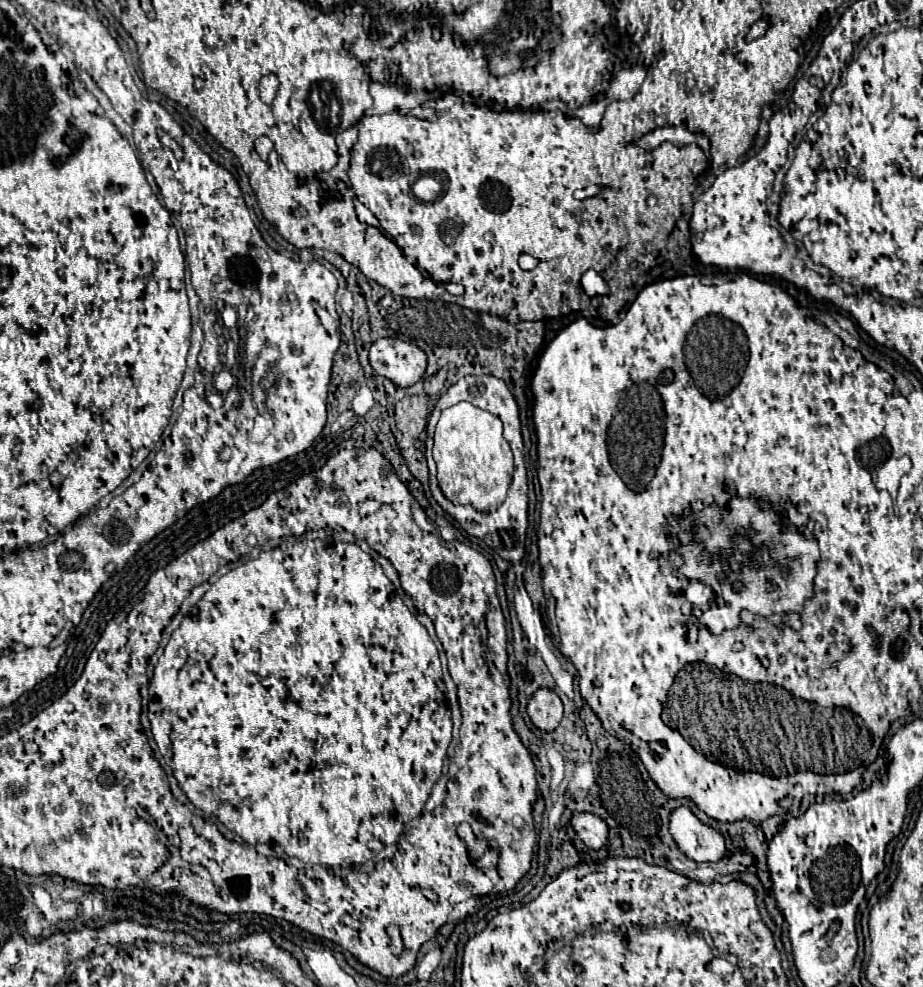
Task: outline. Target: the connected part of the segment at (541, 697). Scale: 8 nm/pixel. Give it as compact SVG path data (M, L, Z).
M541 687L527 705L527 713L531 721L541 729L541 731L553 731L561 717L563 717L563 703L559 695L547 687Z

